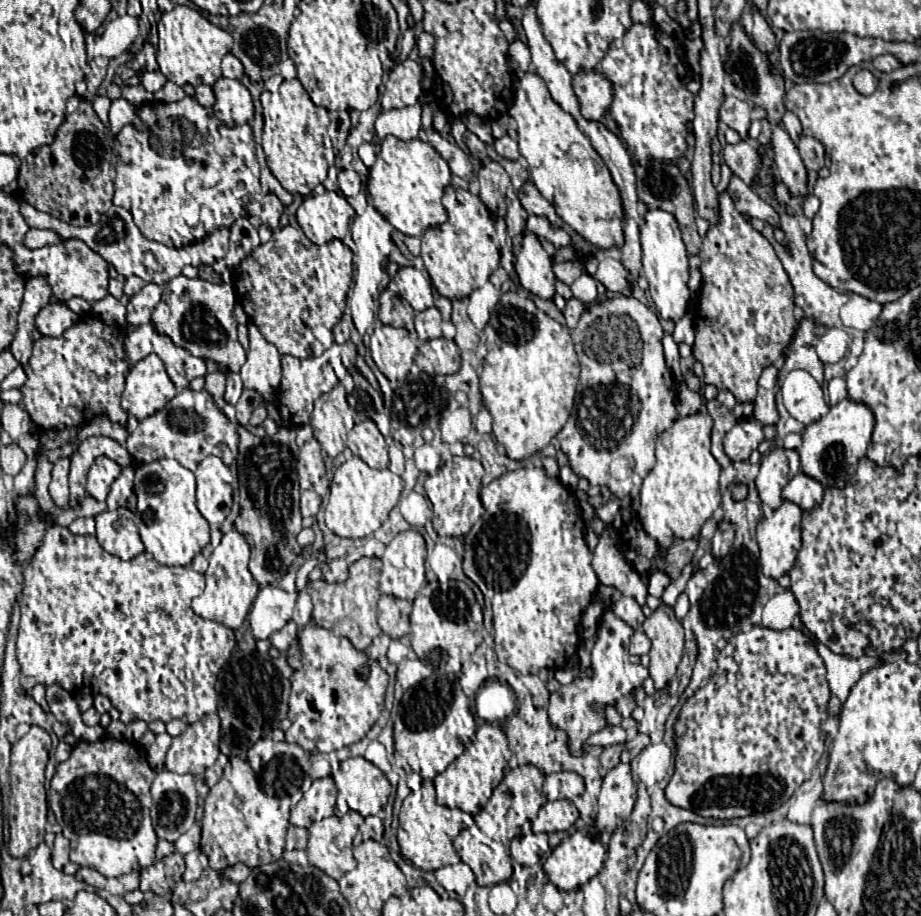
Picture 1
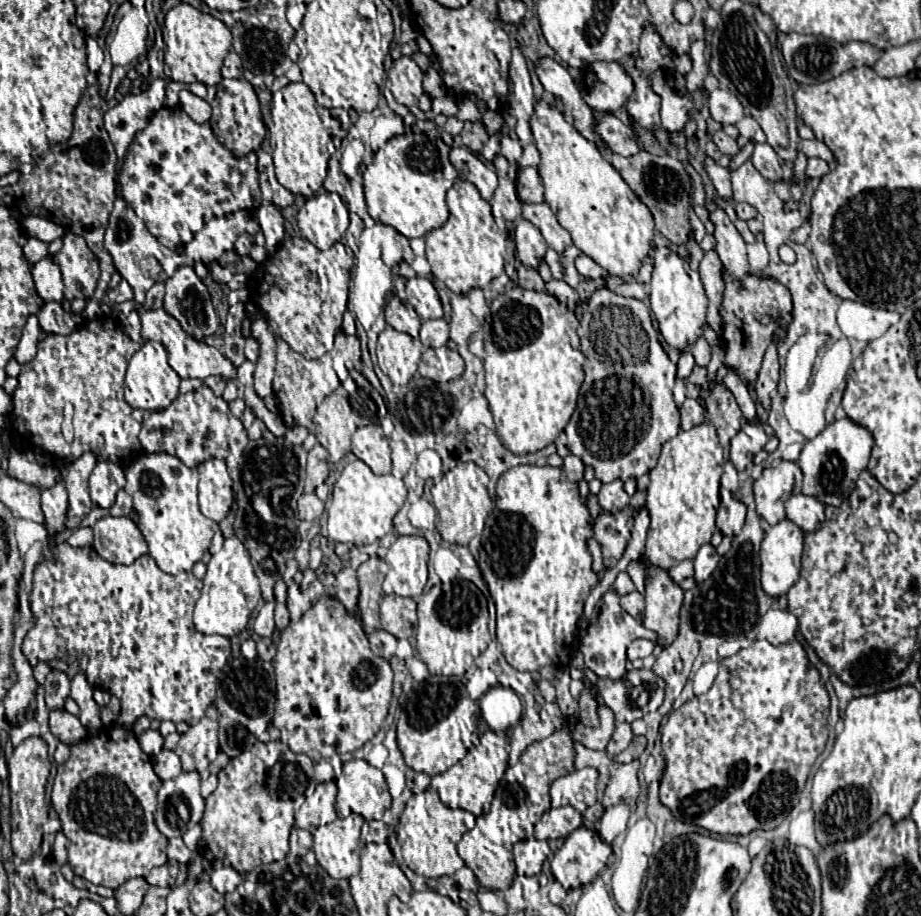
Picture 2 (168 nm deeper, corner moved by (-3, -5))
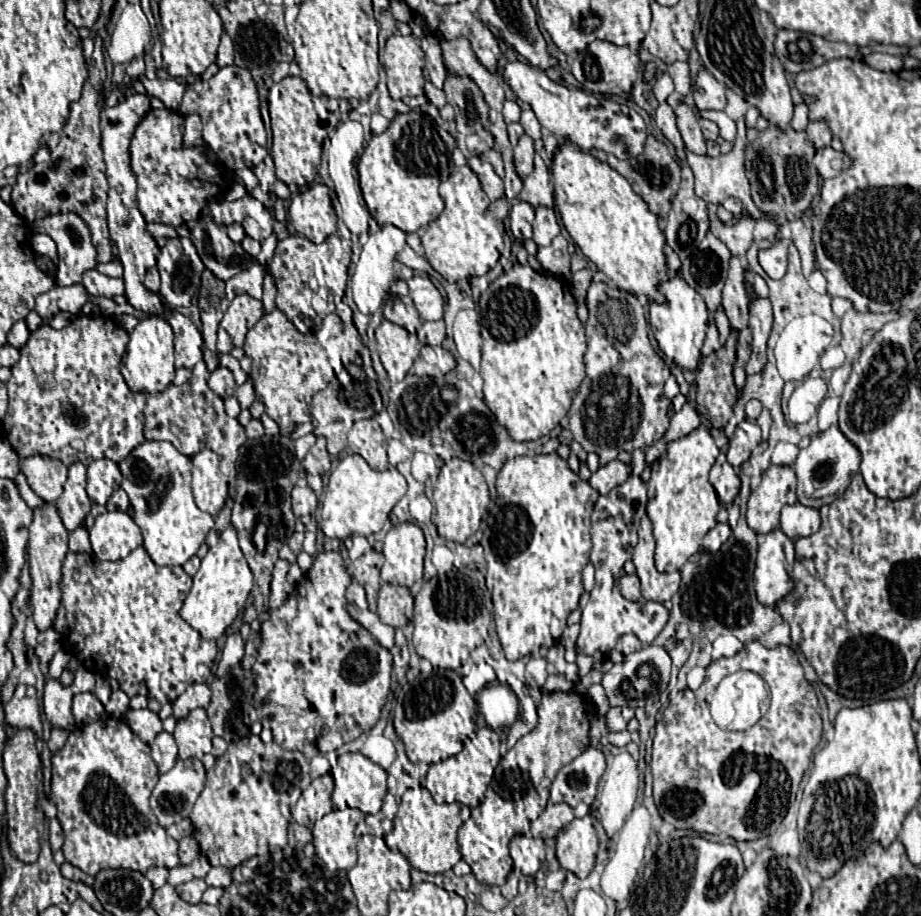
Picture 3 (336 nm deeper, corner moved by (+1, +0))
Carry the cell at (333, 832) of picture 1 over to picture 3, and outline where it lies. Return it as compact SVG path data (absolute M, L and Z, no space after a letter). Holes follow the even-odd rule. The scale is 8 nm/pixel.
M333 809L331 813L327 813L323 819L319 819L313 827L313 845L315 845L315 853L319 859L325 861L325 865L331 869L331 871L337 871L337 869L345 869L349 871L351 867L355 867L357 863L357 837L355 837L355 823L351 821L349 817L349 811L339 811L339 809Z

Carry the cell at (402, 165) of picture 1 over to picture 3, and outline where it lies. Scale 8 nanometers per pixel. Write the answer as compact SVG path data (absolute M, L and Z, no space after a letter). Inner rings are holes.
M399 113L383 133L373 135L357 161L357 171L367 209L379 225L389 223L413 233L435 221L443 211L443 199L437 189L449 177L447 147L425 113Z

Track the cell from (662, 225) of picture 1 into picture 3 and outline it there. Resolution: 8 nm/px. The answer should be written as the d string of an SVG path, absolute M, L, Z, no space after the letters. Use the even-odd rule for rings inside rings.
M681 277L661 283L659 289L667 297L667 303L665 305L659 305L659 303L649 305L651 307L649 323L651 323L653 335L659 343L659 349L663 351L665 359L671 361L673 365L687 369L687 371L695 371L701 361L701 347L705 341L707 321L709 321L709 311L705 307L705 301L699 293L689 289L685 279L681 279Z

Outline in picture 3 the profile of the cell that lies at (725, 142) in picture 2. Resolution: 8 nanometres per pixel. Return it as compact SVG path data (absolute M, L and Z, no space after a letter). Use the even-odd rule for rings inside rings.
M699 119L699 127L701 127L701 131L703 131L703 137L705 139L717 139L717 135L719 135L719 127L713 123L713 121L707 121L707 119Z

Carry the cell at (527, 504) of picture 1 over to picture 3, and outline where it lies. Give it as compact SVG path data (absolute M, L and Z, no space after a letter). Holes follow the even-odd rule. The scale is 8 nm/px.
M557 453L549 455L523 455L507 461L497 475L497 507L503 513L501 531L489 531L485 545L487 561L487 589L491 591L495 607L495 625L503 651L509 661L539 655L541 645L555 645L567 627L567 615L579 605L583 593L581 571L589 563L591 553L591 513L599 493L589 481L579 479L565 459Z

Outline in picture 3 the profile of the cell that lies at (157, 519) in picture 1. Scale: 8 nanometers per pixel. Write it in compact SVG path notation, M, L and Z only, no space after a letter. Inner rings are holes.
M145 441L137 445L127 459L119 463L119 469L123 473L123 483L121 487L129 495L131 507L133 507L133 521L139 525L143 533L143 547L153 559L155 565L183 565L187 559L191 559L201 543L205 541L205 535L209 529L213 529L213 517L205 511L201 511L191 495L191 459L183 453L179 453L169 441Z

